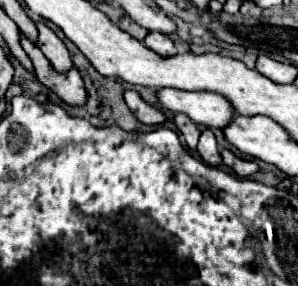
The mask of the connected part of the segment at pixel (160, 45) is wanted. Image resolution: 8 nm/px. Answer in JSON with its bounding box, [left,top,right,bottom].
[144,31,176,57]

